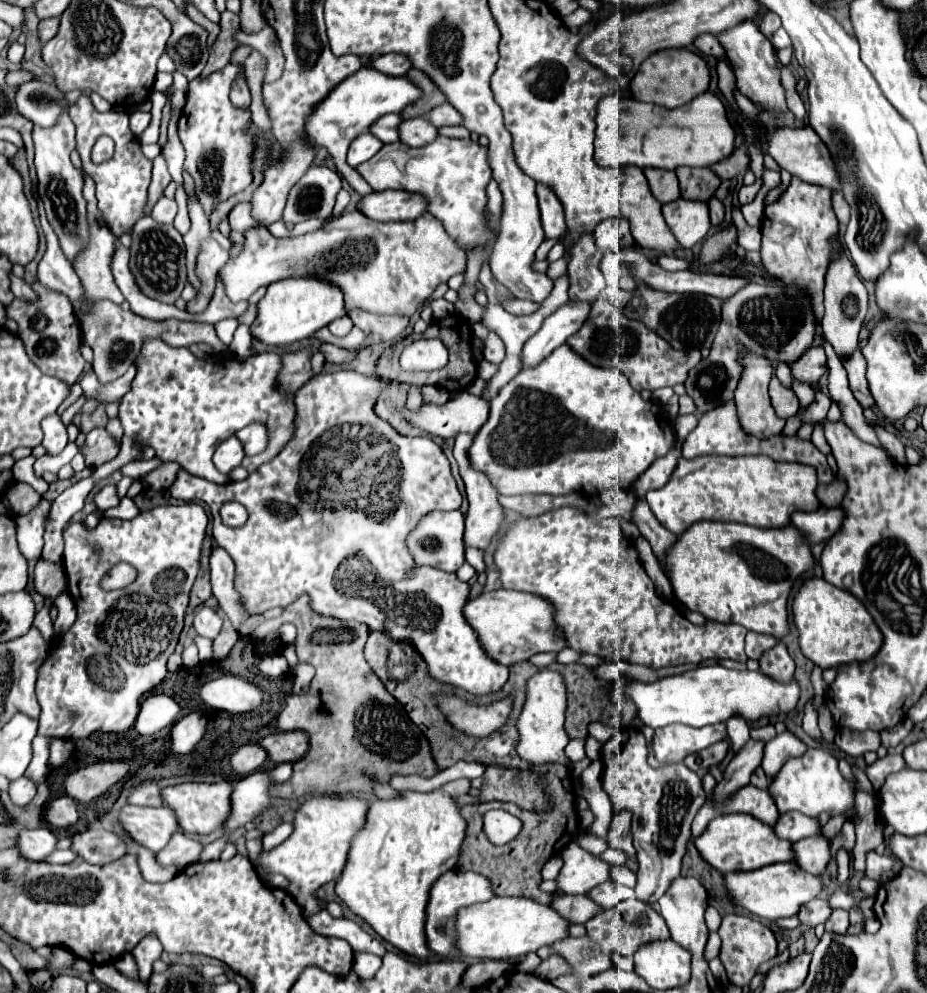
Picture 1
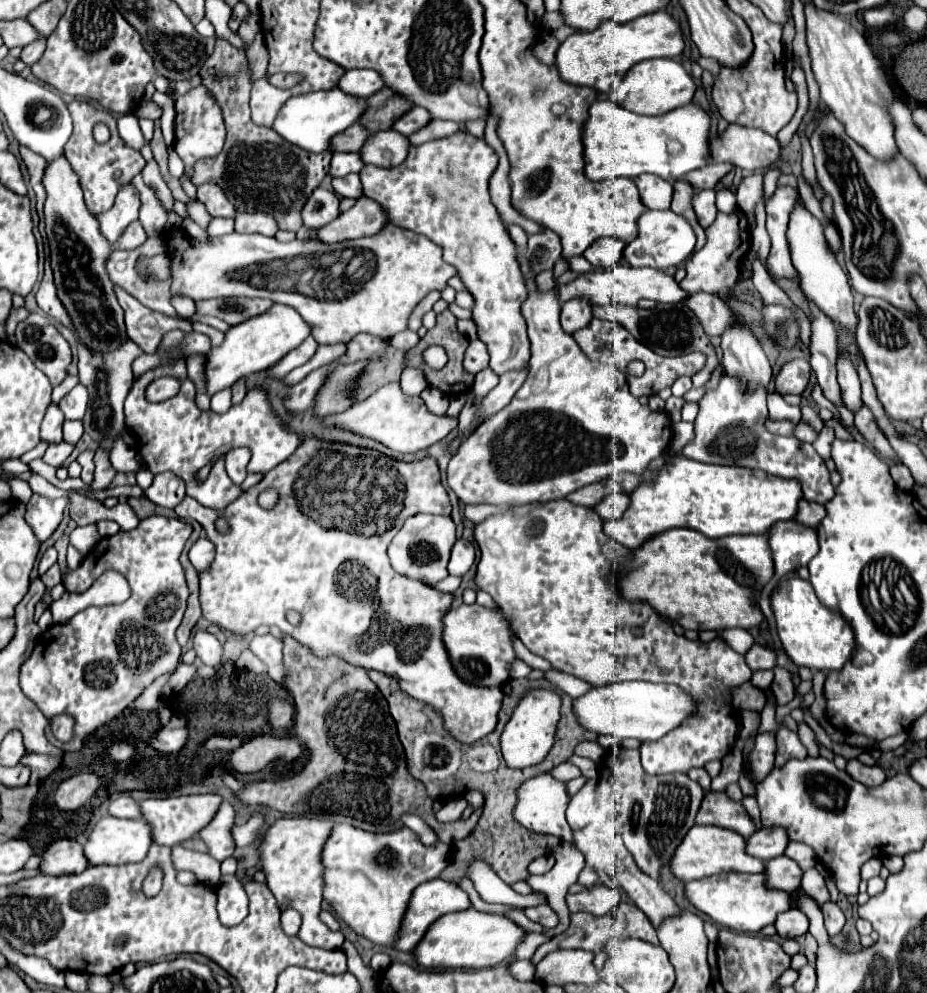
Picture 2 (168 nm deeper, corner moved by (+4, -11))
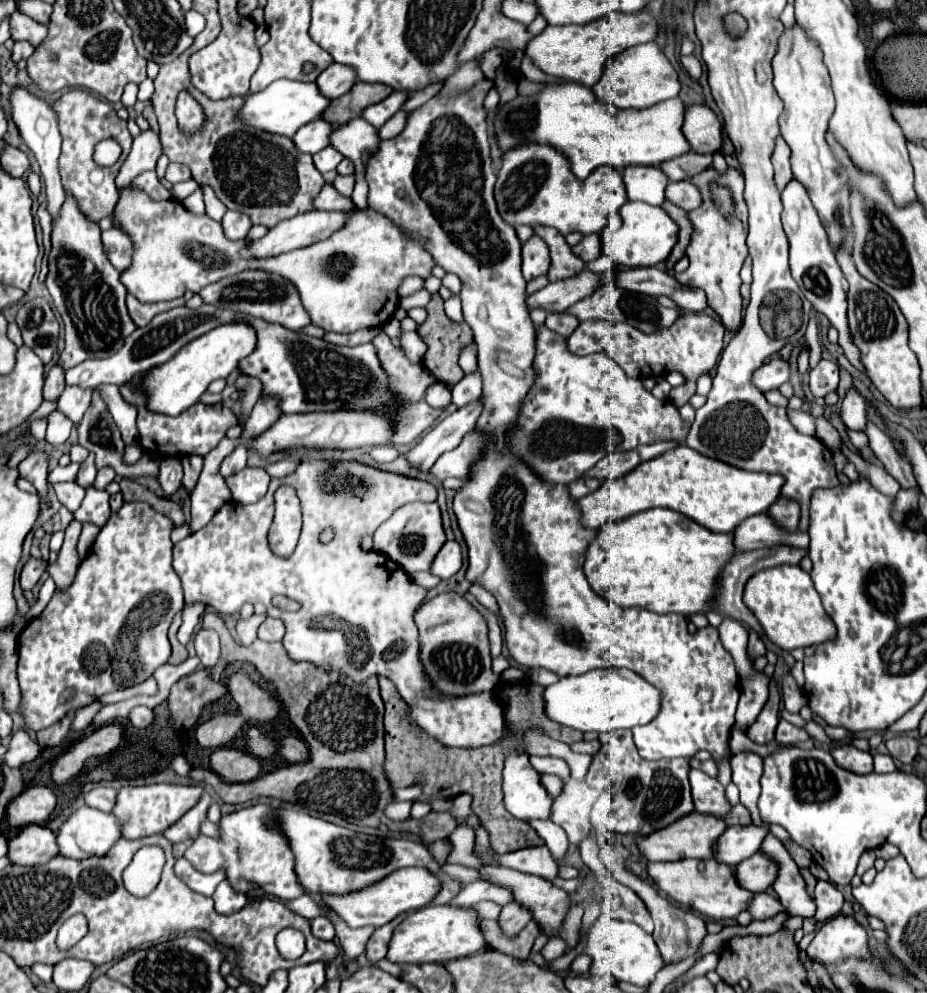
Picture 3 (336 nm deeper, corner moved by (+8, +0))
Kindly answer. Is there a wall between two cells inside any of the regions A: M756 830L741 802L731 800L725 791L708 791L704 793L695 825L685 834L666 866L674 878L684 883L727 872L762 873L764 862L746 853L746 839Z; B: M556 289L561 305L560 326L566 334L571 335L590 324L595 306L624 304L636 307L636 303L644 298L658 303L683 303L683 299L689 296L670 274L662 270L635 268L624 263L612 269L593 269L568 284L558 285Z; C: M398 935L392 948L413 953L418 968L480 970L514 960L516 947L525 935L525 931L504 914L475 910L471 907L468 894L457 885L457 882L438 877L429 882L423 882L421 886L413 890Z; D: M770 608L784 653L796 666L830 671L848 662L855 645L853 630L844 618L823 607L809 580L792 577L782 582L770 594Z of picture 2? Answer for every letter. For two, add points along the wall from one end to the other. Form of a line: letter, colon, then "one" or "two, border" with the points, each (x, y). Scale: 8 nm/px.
A: two, border (695, 824), (712, 824), (719, 825), (722, 828), (733, 829), (745, 839)
B: two, border (561, 305), (569, 299), (581, 297), (593, 306)
C: two, border (470, 907), (444, 913), (440, 916), (428, 928), (416, 944), (413, 952)
D: one

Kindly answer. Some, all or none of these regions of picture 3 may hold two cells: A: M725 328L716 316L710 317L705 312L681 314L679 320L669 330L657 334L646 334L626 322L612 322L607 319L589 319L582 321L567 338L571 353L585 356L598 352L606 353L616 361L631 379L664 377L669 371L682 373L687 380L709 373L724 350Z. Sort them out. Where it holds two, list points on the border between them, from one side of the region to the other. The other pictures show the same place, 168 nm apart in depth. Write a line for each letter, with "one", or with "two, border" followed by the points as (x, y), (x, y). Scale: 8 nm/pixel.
A: one

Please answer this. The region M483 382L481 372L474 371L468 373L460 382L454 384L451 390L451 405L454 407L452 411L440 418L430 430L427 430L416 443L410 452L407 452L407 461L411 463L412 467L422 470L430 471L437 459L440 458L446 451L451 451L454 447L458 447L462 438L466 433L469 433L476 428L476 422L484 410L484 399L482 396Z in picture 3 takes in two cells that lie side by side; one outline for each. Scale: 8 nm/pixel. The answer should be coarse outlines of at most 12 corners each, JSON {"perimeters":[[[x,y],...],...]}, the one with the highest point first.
{"perimeters":[[[481,372],[468,373],[451,390],[454,408],[482,396]],[[483,396],[452,409],[414,443],[407,461],[430,471],[475,430]]]}

